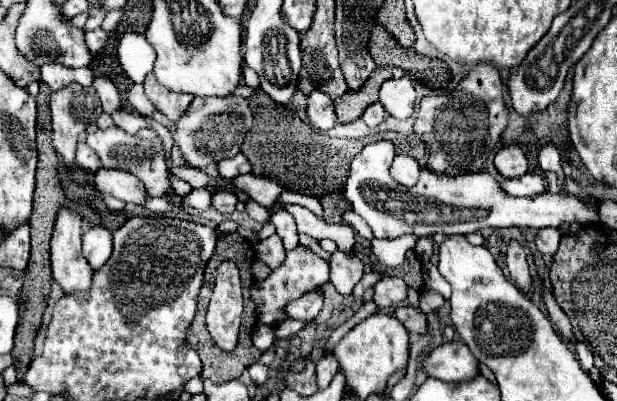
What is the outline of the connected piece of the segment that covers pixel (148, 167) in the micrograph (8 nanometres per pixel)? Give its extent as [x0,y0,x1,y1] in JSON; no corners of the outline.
[86,128,170,198]

